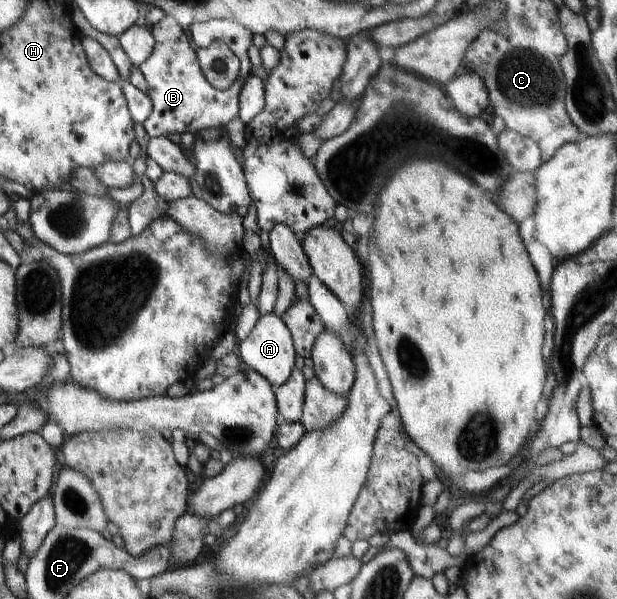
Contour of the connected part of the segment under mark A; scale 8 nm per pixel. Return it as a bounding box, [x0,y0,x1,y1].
[237,313,296,386]

